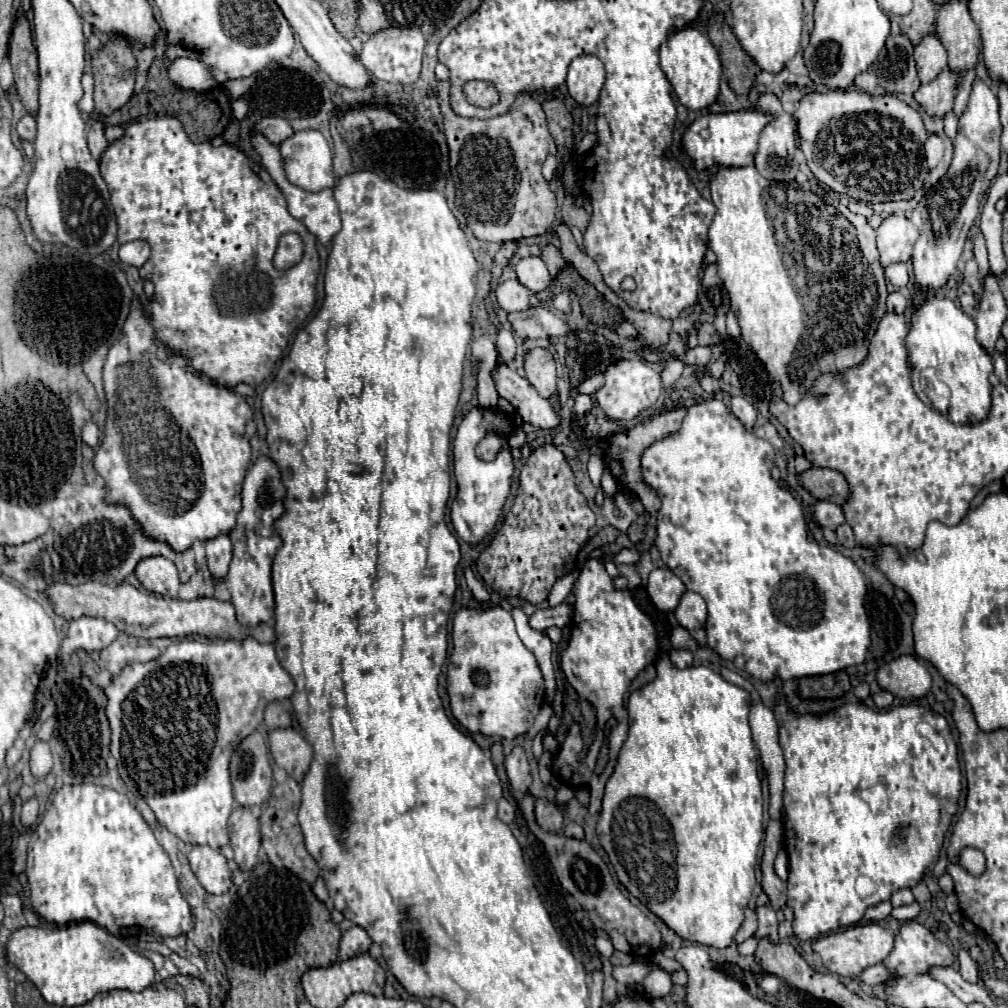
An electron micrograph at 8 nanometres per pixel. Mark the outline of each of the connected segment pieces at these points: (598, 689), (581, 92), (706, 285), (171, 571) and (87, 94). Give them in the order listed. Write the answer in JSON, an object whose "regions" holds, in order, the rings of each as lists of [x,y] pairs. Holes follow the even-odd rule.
{"regions":[[[[588,560],[578,576],[576,582],[576,614],[572,618],[572,638],[568,648],[562,654],[562,670],[568,678],[568,682],[572,684],[572,688],[586,698],[598,714],[598,724],[596,724],[596,738],[586,754],[586,766],[588,772],[594,770],[596,766],[596,756],[600,752],[600,746],[604,742],[604,726],[608,722],[608,718],[618,716],[618,710],[624,708],[624,694],[630,688],[630,682],[638,676],[640,670],[644,670],[648,664],[652,664],[658,658],[658,640],[656,640],[656,628],[652,624],[652,620],[636,606],[636,602],[632,600],[628,590],[616,590],[612,588],[612,578],[608,576],[608,572],[604,570],[604,564],[598,560]],[[592,676],[600,676],[600,680],[592,680]]],[[[584,54],[572,60],[566,86],[568,86],[570,96],[580,106],[592,106],[594,102],[598,102],[604,80],[606,80],[604,64],[596,56]]],[[[708,264],[704,270],[704,278],[702,278],[702,288],[710,290],[710,288],[722,288],[722,280],[718,278],[716,272],[716,264]]],[[[162,556],[144,558],[136,566],[136,576],[146,590],[164,598],[178,598],[180,578],[172,560],[166,560]]],[[[84,74],[84,76],[82,76],[82,88],[84,88],[84,94],[82,94],[80,102],[78,102],[78,110],[80,110],[84,116],[90,116],[92,110],[94,110],[94,100],[92,100],[94,88],[92,88],[92,84],[94,84],[94,82],[88,80],[88,74]]]]}

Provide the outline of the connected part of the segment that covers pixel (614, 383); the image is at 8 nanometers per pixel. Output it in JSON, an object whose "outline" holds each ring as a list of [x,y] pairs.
{"outline":[[[618,362],[606,368],[606,384],[594,394],[598,406],[612,420],[634,420],[642,410],[654,406],[660,396],[660,376],[644,362]]]}

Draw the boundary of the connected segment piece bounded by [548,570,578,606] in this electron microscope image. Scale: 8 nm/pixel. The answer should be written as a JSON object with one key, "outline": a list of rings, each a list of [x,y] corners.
{"outline":[[[578,570],[572,572],[572,574],[568,574],[568,576],[564,576],[564,578],[560,578],[554,584],[554,588],[550,590],[550,596],[548,596],[548,604],[550,606],[558,606],[558,604],[562,604],[568,598],[568,594],[572,590],[572,584],[576,582],[576,576],[578,576]]]}

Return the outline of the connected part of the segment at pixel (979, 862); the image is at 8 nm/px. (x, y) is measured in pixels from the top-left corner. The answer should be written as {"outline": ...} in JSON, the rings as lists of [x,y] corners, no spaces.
{"outline":[[[975,848],[963,849],[959,854],[958,863],[974,876],[981,875],[986,869],[986,859],[983,853]]]}

